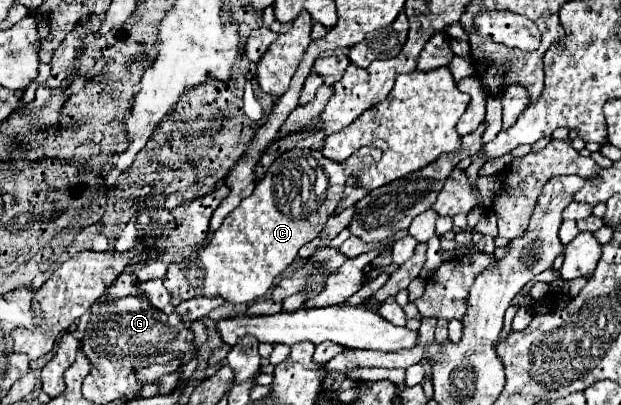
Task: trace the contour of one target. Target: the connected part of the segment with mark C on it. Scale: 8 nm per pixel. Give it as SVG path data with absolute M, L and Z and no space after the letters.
M292 149L282 153L262 181L256 183L254 193L224 219L222 227L212 235L208 247L200 249L196 255L190 255L178 265L170 265L164 287L168 289L172 303L180 303L194 297L222 297L228 303L252 303L258 297L264 297L272 287L272 281L296 259L298 249L308 241L316 239L324 229L328 217L336 211L342 191L346 185L346 163L336 163L324 159L322 151Z

